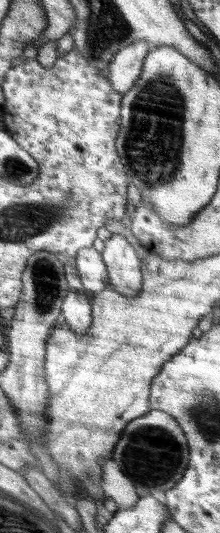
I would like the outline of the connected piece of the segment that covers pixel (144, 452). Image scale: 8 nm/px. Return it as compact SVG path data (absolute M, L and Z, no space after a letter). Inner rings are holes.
M150 410L143 417L137 417L131 422L112 453L112 459L136 486L138 495L152 495L157 500L163 500L164 494L180 481L189 457L190 448L181 427L170 414L159 410Z

